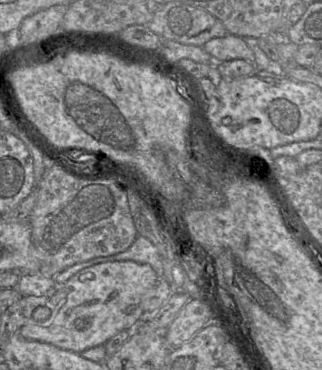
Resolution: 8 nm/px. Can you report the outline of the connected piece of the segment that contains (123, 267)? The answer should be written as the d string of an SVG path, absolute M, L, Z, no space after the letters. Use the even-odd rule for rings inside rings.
M110 261L88 267L76 273L49 299L51 316L43 322L37 322L33 317L22 326L19 334L27 340L52 344L58 348L82 353L84 350L104 345L121 331L133 331L146 317L143 310L143 298L157 284L159 278L148 264L135 261Z

